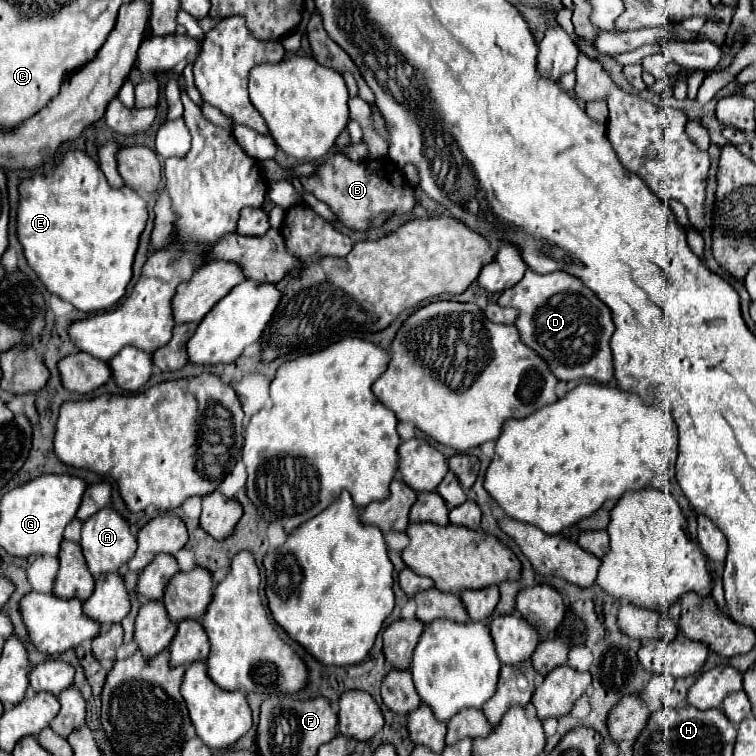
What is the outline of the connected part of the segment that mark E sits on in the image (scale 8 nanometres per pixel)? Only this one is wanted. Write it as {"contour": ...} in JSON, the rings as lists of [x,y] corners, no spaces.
{"contour":[[[69,151],[49,175],[35,173],[19,183],[15,221],[23,255],[45,289],[91,313],[113,307],[125,295],[139,235],[147,223],[147,203],[129,187],[113,189],[89,155]]]}

